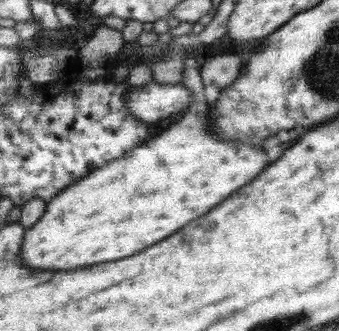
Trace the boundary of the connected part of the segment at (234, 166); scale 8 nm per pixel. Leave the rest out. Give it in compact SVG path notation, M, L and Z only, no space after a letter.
M194 53L187 54L187 57L184 61L184 72L183 80L181 84L188 87L188 89L193 93L194 96L197 96L197 106L193 106L193 110L189 110L189 114L185 114L181 118L179 124L171 126L169 130L165 130L163 134L155 136L153 140L145 142L143 146L137 146L135 150L131 150L129 154L117 158L115 161L109 162L105 166L101 166L99 169L93 170L93 173L90 173L87 177L81 178L81 181L73 182L72 186L69 186L67 189L61 190L60 194L53 198L51 202L47 204L45 208L44 216L37 220L37 224L31 226L29 230L25 229L25 236L23 236L23 244L21 244L21 261L27 266L33 266L33 268L41 268L41 270L69 270L69 268L77 268L77 266L87 266L87 264L99 264L99 262L107 262L107 260L119 260L119 258L127 258L127 256L133 256L137 254L139 250L145 250L147 246L153 246L161 240L165 240L167 236L175 234L179 228L183 228L185 224L189 224L191 220L195 220L197 216L203 216L207 214L211 208L215 208L217 204L221 204L225 198L229 198L235 190L239 190L241 186L253 182L267 166L269 166L269 160L267 160L267 152L263 148L255 148L255 144L241 144L241 142L235 142L235 140L219 140L211 128L209 128L209 122L207 122L207 114L209 114L208 104L203 102L204 94L204 84L202 78L200 77L200 65L195 59Z

